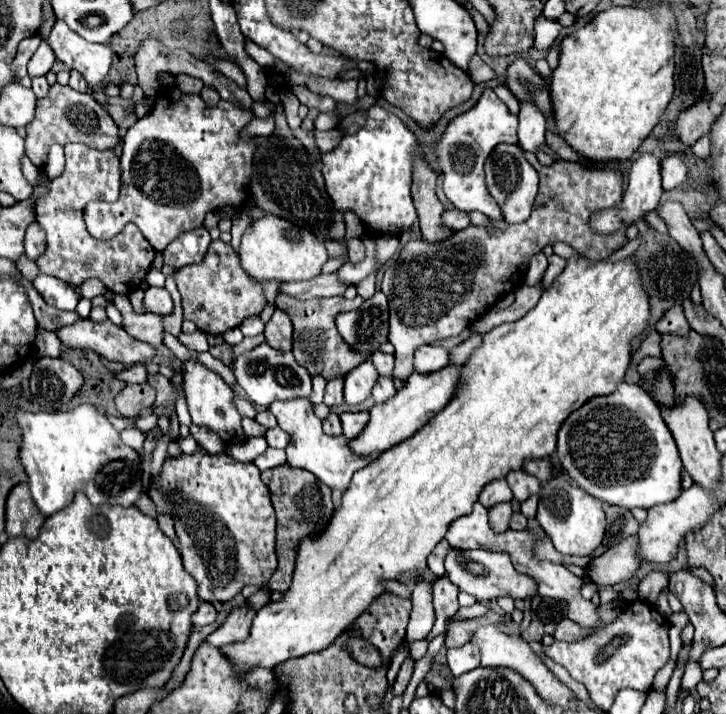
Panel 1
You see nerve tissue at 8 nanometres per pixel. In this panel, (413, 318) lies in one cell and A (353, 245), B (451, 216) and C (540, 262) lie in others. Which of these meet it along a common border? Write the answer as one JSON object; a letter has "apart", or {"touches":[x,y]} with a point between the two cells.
{"A":"apart","B":{"touches":[462,229]},"C":{"touches":[528,266]}}

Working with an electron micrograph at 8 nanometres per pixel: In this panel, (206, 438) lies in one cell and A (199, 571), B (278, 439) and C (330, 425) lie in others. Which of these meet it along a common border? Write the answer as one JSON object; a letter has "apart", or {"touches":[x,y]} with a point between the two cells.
{"A":{"touches":[208,452]},"B":"apart","C":"apart"}

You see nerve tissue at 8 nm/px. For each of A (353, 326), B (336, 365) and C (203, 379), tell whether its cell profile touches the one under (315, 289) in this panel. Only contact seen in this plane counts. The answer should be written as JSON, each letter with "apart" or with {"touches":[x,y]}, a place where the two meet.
{"A":"apart","B":{"touches":[308,298]},"C":"apart"}

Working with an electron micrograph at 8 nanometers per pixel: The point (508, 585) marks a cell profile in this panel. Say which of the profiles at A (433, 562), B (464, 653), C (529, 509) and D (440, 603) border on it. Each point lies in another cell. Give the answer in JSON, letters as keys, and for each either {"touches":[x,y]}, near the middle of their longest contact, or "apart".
{"A":{"touches":[443,560]},"B":"apart","C":"apart","D":{"touches":[452,582]}}

